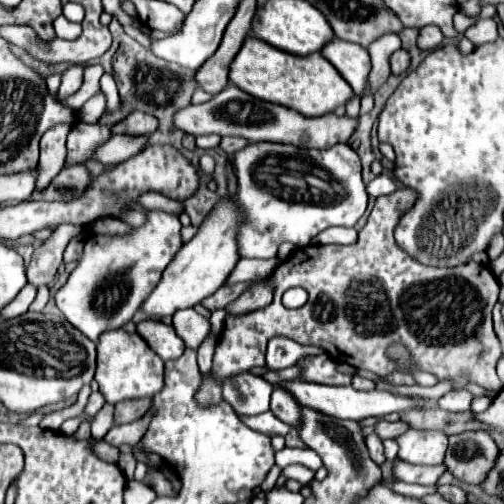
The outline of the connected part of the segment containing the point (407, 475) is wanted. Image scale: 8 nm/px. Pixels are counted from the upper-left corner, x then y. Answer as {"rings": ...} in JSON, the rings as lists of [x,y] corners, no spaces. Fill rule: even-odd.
{"rings":[[[405,461],[393,463],[395,479],[405,483],[417,483],[417,485],[435,485],[443,471],[445,471],[445,465],[411,465]]]}

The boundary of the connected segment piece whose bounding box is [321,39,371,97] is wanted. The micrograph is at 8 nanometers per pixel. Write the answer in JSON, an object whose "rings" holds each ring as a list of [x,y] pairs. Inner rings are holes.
{"rings":[[[333,39],[333,43],[325,45],[321,55],[353,87],[355,95],[365,97],[365,93],[369,91],[369,79],[367,77],[371,73],[371,61],[369,61],[365,47],[361,47],[357,43]]]}

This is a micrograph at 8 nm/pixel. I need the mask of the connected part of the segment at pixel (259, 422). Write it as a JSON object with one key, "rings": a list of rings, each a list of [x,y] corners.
{"rings":[[[271,411],[267,413],[261,413],[261,415],[253,415],[253,417],[241,417],[245,421],[245,425],[249,425],[253,431],[259,431],[259,433],[265,433],[269,437],[273,435],[287,435],[293,427],[281,419],[277,419]]]}

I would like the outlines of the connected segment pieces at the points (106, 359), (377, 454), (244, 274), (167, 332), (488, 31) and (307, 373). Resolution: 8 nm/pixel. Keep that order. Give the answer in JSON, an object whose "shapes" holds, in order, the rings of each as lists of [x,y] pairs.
{"shapes":[[[[123,329],[103,333],[97,343],[97,373],[95,381],[105,401],[115,405],[125,399],[155,397],[163,387],[163,361],[145,345],[145,341],[135,333],[129,335]]],[[[371,433],[371,435],[365,437],[365,445],[367,445],[367,449],[369,449],[371,459],[373,459],[377,465],[383,465],[383,463],[385,463],[385,455],[383,455],[383,443],[381,443],[381,439],[375,437],[375,433]]],[[[239,259],[235,269],[231,271],[227,285],[233,283],[245,283],[245,281],[255,281],[255,279],[265,279],[273,269],[279,265],[277,259]]],[[[147,319],[137,325],[137,333],[147,341],[147,345],[163,359],[177,359],[185,351],[183,339],[177,337],[175,329],[171,325],[165,325],[157,319]]],[[[479,19],[475,25],[471,25],[467,31],[465,31],[465,37],[471,39],[477,45],[483,45],[483,43],[489,43],[489,41],[495,41],[497,37],[497,25],[493,19]]],[[[305,355],[295,363],[301,369],[301,381],[323,385],[351,385],[351,375],[339,373],[335,361],[327,355]]]]}

